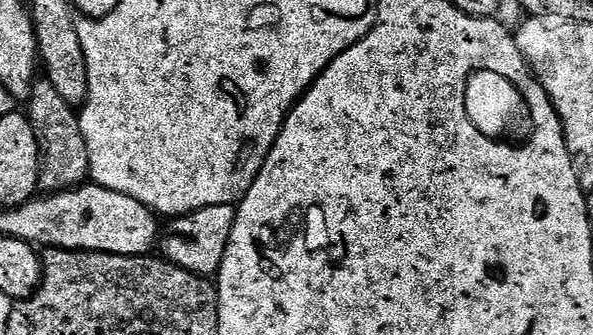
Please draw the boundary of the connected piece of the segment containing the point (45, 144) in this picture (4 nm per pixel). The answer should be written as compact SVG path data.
M37 79L33 82L33 91L29 94L27 98L27 104L29 104L29 109L27 108L27 116L31 127L35 131L35 143L39 147L39 159L37 160L37 187L38 190L44 191L46 194L56 193L62 189L74 188L89 177L89 161L85 157L85 144L83 143L83 135L81 134L81 119L80 116L75 112L74 106L67 103L67 99L63 99L63 95L59 95L59 91L55 91L55 87L51 87L51 83L44 79Z

